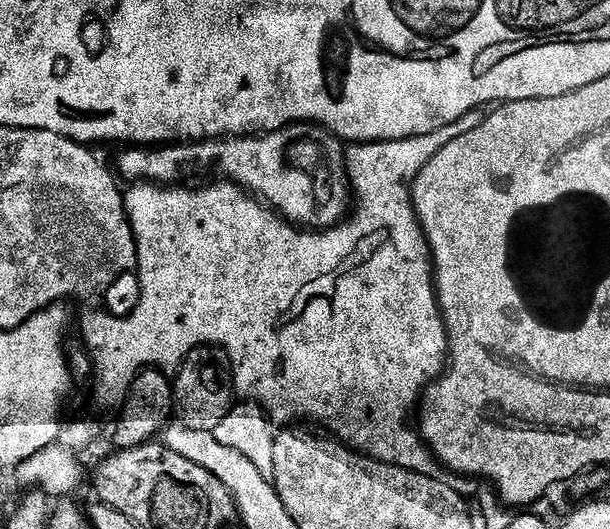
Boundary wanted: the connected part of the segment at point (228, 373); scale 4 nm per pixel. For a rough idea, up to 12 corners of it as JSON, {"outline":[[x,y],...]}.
{"outline":[[196,348],[176,369],[184,421],[211,430],[235,407],[224,348]]}

